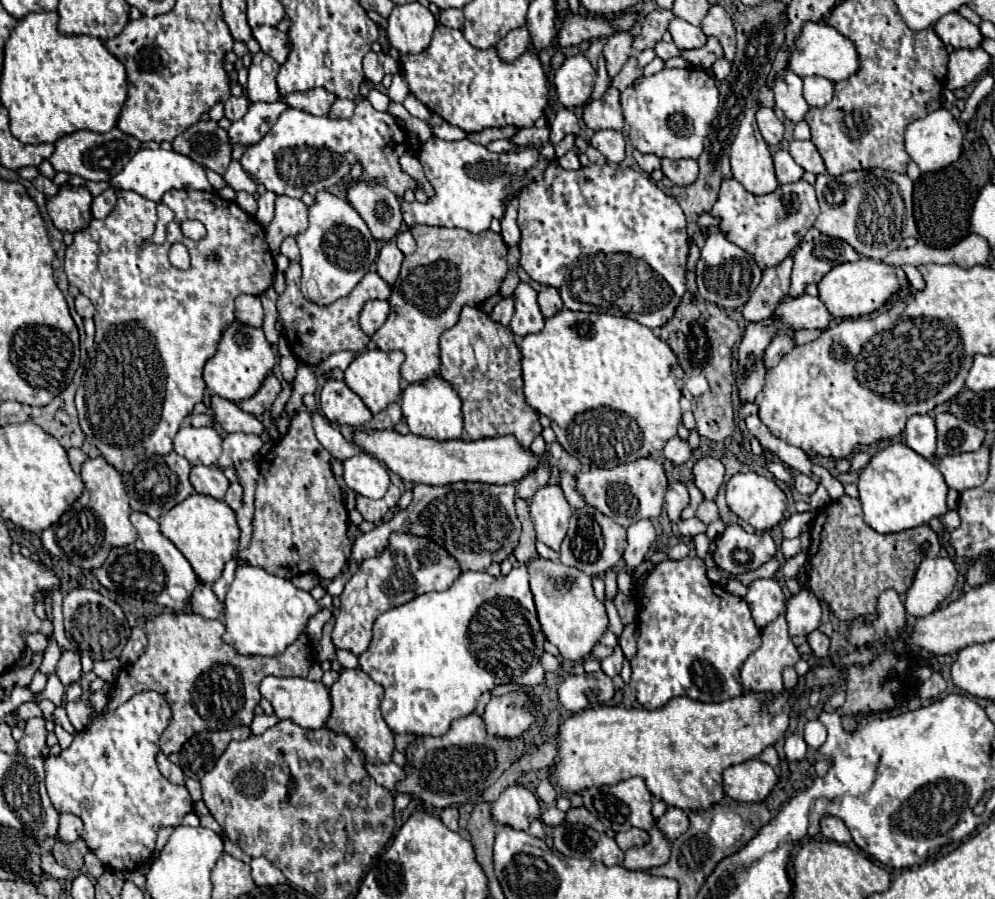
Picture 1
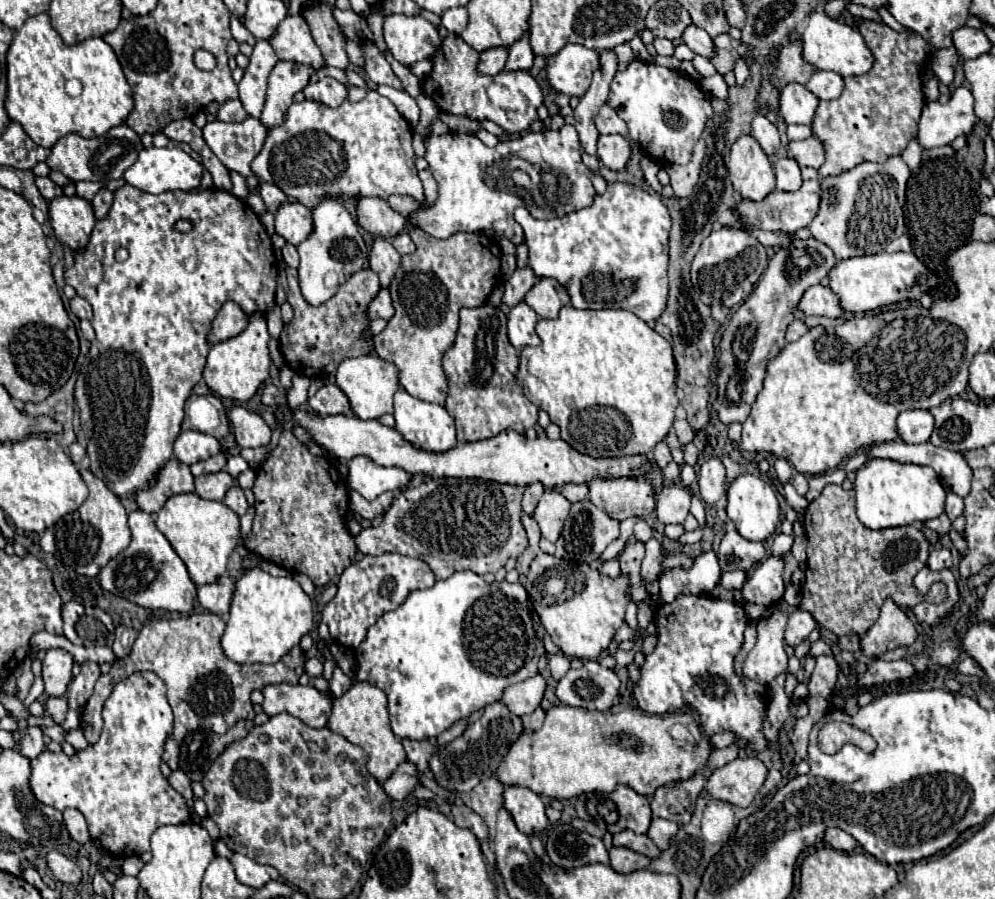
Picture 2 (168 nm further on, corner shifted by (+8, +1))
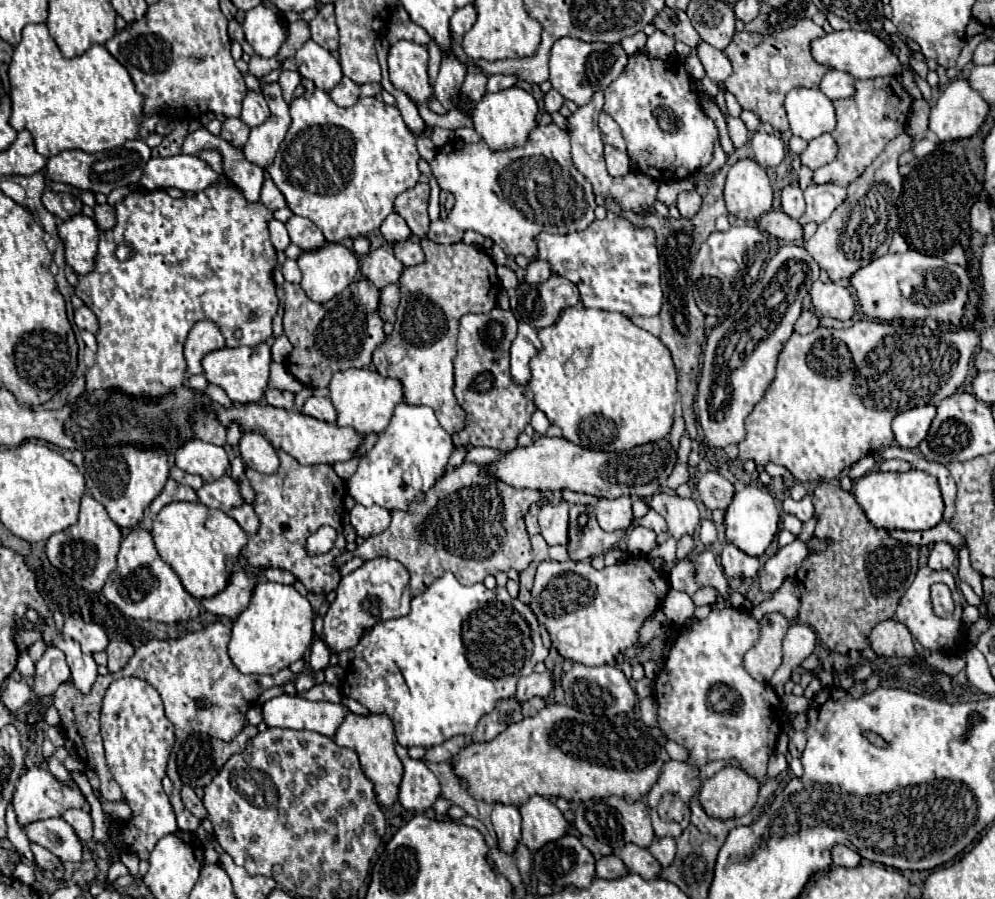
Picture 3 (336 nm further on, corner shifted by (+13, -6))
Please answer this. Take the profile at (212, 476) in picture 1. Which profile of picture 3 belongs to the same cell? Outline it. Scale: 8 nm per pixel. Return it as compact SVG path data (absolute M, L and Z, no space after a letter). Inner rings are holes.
M223 475L221 479L211 481L211 483L203 483L203 487L197 489L197 497L203 505L221 509L221 511L229 511L241 505L243 501L239 493L239 485L229 475Z

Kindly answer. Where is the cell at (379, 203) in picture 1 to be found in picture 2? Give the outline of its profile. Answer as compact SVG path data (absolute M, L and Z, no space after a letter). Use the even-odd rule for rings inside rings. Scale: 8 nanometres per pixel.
M360 198L358 200L358 224L372 236L392 240L406 228L406 218L392 210L382 198Z

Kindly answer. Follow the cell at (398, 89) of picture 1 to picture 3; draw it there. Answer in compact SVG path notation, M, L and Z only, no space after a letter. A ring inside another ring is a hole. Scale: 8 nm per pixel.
M313 89L313 91L305 91L301 97L293 99L293 103L291 103L291 119L293 119L293 123L291 123L291 127L289 127L289 131L287 131L287 135L285 135L285 139L283 139L283 143L281 143L277 155L275 155L275 159L273 159L273 163L267 165L265 171L269 173L269 177L273 179L273 183L277 185L277 189L285 195L287 207L289 207L295 215L303 215L303 217L311 219L311 221L323 231L323 235L325 235L327 241L339 243L339 241L343 241L343 239L347 239L347 237L359 237L359 235L371 233L371 231L377 229L377 227L381 225L381 221L393 211L393 201L395 201L395 197L401 195L403 191L415 187L415 185L419 183L419 169L417 169L419 153L417 153L417 149L415 149L415 135L413 135L413 133L409 131L409 127L405 125L405 121L403 121L403 117L401 117L401 113L399 113L397 107L391 107L391 105L383 103L383 101L379 101L377 97L365 97L365 99L359 99L353 107L347 107L347 109L345 109L345 107L337 107L337 105L329 99L327 91Z

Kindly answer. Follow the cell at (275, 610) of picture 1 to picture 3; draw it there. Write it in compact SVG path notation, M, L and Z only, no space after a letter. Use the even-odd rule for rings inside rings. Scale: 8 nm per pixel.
M259 581L253 589L249 607L233 621L229 657L241 673L277 673L303 657L313 643L313 607L293 587L271 581Z

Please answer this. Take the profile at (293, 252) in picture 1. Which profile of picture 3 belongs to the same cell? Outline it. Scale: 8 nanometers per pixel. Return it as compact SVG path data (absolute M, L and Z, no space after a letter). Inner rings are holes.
M287 259L287 261L283 263L281 273L283 273L285 281L291 281L291 283L299 283L299 281L301 281L301 271L299 271L299 267L297 267L297 261L293 261L293 259Z

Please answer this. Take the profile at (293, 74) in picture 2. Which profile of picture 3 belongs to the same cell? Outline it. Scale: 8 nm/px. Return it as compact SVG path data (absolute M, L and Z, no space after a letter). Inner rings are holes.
M279 83L265 85L261 91L269 105L271 115L265 123L251 129L249 141L245 143L243 151L249 161L265 167L265 165L269 165L269 161L273 161L273 157L279 149L279 143L283 141L283 137L291 125L291 117L289 117L289 105L283 99L283 91L281 91Z

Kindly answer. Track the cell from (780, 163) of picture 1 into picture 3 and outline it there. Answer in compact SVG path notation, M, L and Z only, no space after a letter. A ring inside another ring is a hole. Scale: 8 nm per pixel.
M789 183L789 185L783 187L783 191L781 191L781 207L783 207L783 213L787 213L793 219L797 219L805 211L803 193L801 193L797 183Z

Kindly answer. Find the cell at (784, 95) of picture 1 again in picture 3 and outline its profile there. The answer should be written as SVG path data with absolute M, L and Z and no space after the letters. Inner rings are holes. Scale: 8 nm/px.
M791 89L785 97L785 111L791 133L805 141L833 131L833 103L817 89Z

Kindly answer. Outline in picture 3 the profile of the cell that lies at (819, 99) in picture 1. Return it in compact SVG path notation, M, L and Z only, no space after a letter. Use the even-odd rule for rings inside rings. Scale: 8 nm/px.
M831 69L823 77L819 91L829 99L843 99L843 97L853 95L853 83L855 83L855 79L849 77L849 73L837 73L837 71Z

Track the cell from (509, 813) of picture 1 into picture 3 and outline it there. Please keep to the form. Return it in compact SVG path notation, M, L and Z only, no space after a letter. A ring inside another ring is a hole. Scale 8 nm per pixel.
M533 795L527 803L519 807L523 819L523 845L531 851L541 849L541 845L563 837L569 829L569 823L561 811L549 799Z

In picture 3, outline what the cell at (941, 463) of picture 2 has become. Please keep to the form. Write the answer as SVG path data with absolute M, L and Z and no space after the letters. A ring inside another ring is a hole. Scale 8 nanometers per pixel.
M891 459L891 461L883 461L881 471L911 471L913 465L909 461L901 461L901 459Z

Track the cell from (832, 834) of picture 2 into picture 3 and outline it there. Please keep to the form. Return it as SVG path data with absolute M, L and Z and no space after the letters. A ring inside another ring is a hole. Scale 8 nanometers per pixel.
M835 845L831 849L831 857L833 857L833 865L839 865L839 867L855 867L861 861L859 853L845 845Z

